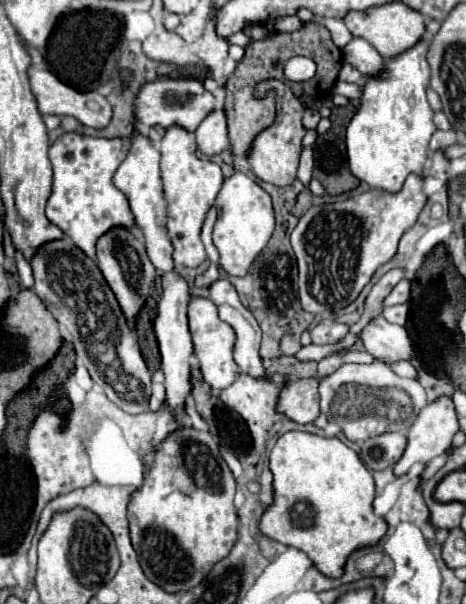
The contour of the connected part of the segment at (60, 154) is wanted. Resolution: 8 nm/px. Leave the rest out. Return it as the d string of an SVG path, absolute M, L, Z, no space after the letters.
M75 132L63 134L49 148L49 160L53 166L53 188L47 200L45 214L75 246L85 250L89 258L95 258L95 242L109 226L133 226L133 214L129 214L127 198L113 186L113 174L125 160L129 140L121 138L91 138Z

